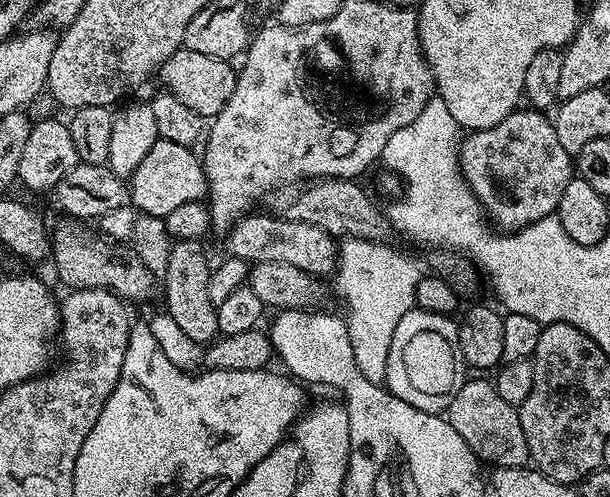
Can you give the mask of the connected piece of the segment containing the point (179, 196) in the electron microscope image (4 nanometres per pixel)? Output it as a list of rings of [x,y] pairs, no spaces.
[[[159,138],[151,145],[151,150],[140,161],[132,175],[127,179],[127,194],[138,207],[140,213],[156,218],[166,218],[172,210],[188,202],[202,201],[210,193],[211,182],[207,170],[201,167],[194,151],[183,144]]]

